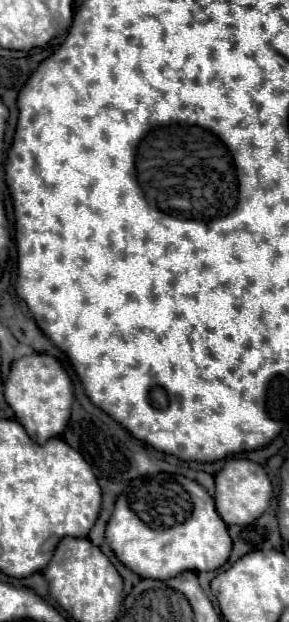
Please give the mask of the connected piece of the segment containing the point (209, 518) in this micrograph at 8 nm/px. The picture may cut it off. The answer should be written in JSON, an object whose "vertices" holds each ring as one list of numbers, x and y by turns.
{"vertices":[[168,473,138,477,118,495,106,527,106,541,130,571,160,581,182,571,220,569,232,551,228,527,216,515,214,499,206,489,184,475]]}

